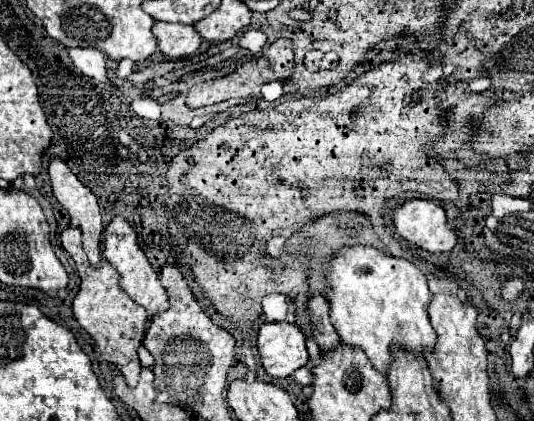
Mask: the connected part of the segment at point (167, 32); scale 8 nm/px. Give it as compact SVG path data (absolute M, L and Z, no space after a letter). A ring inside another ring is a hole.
M154 22L152 34L158 40L160 52L166 54L166 56L170 56L170 58L190 56L202 44L202 38L198 36L198 32L194 32L194 26Z

